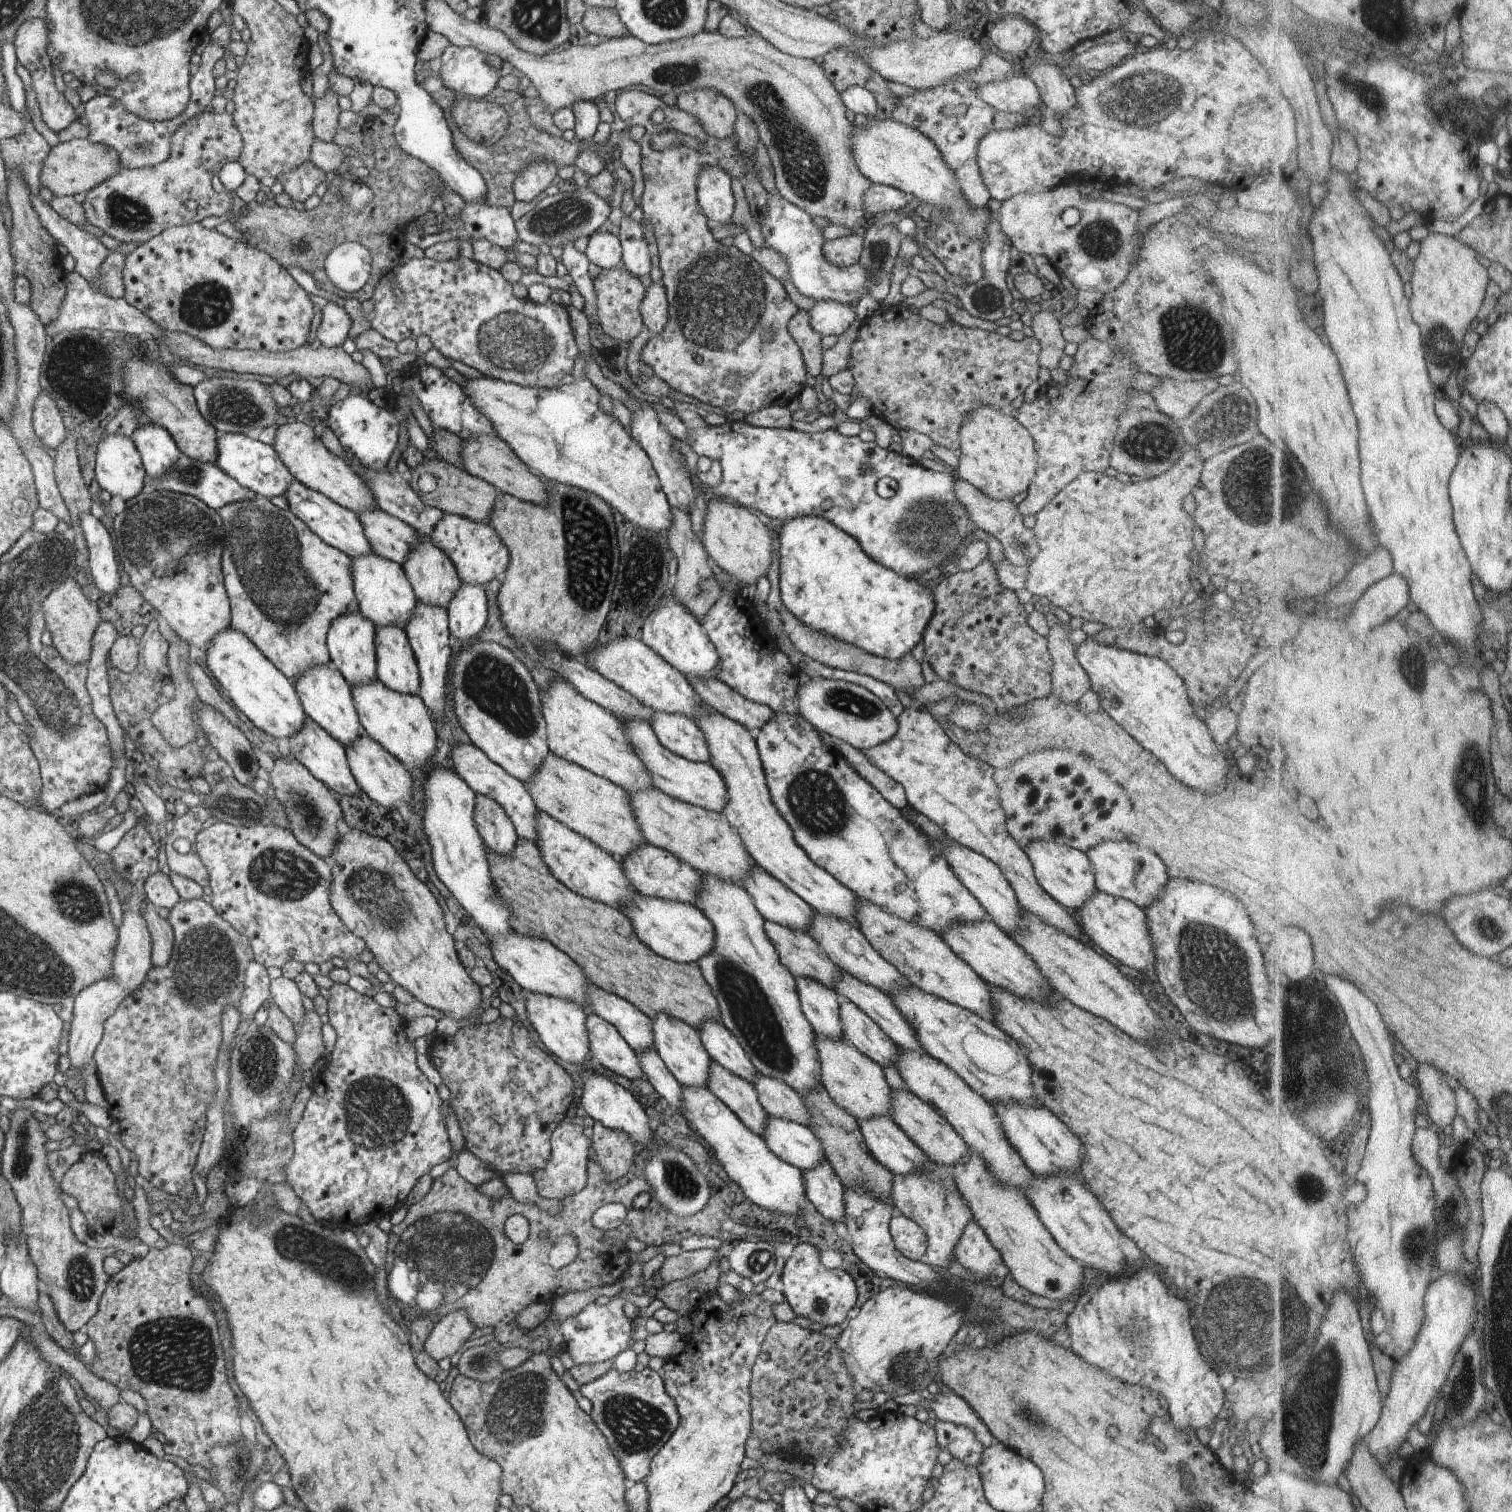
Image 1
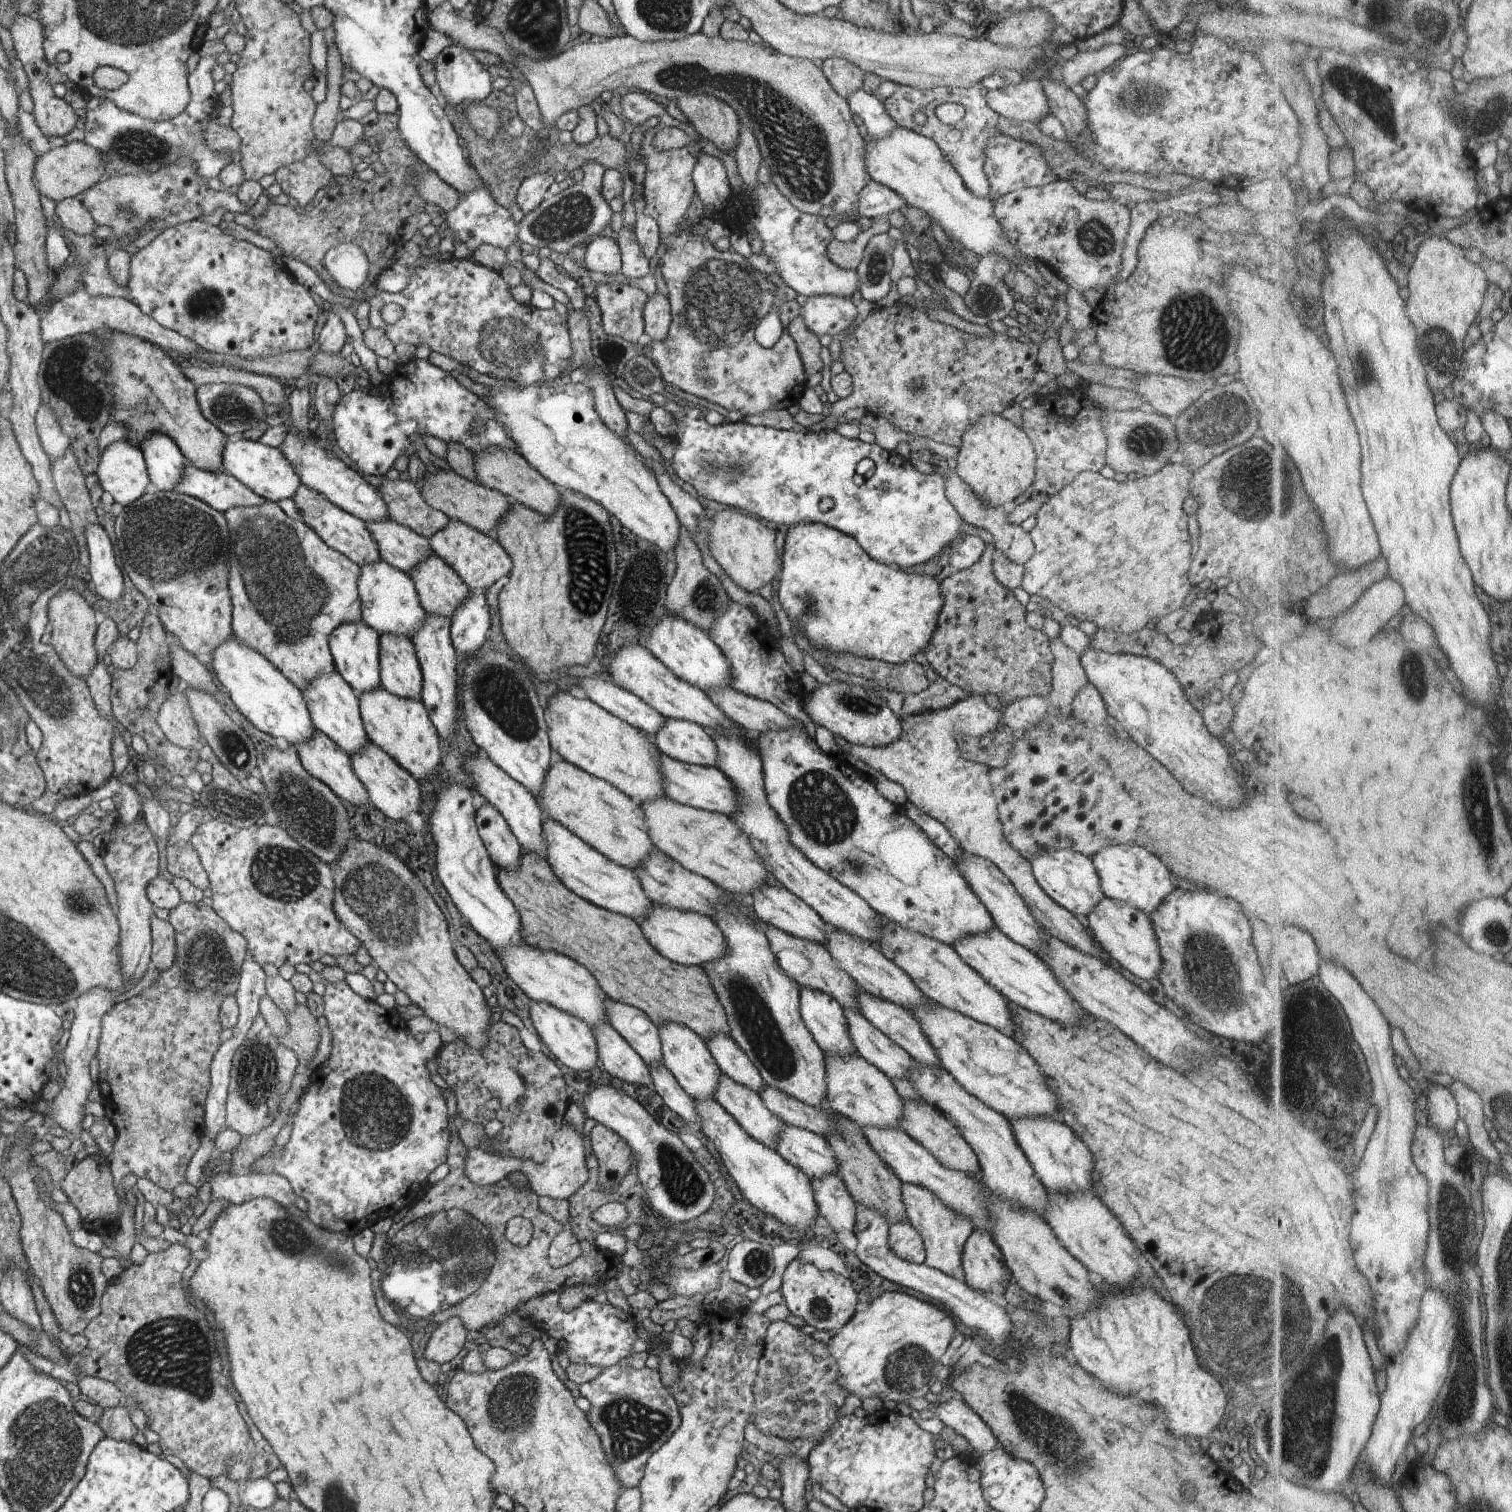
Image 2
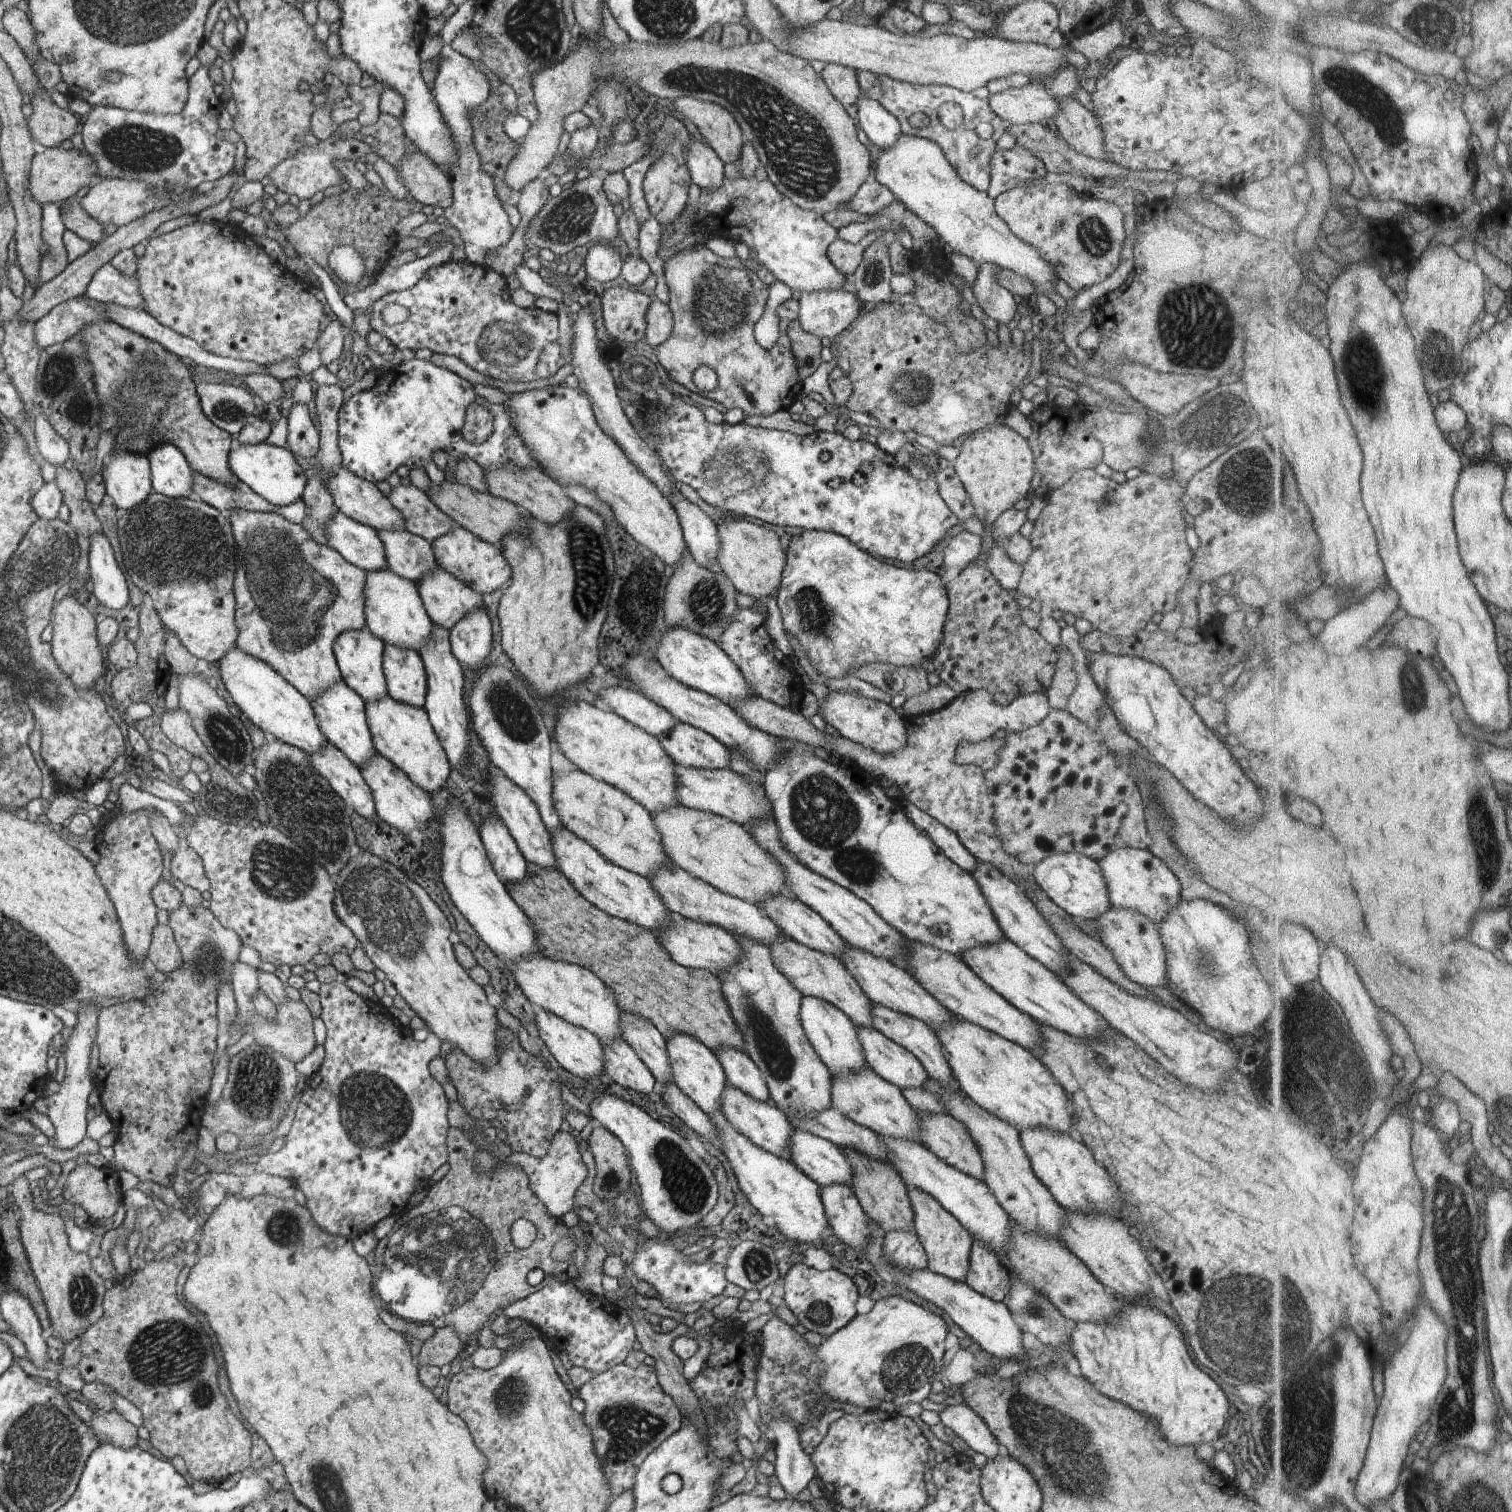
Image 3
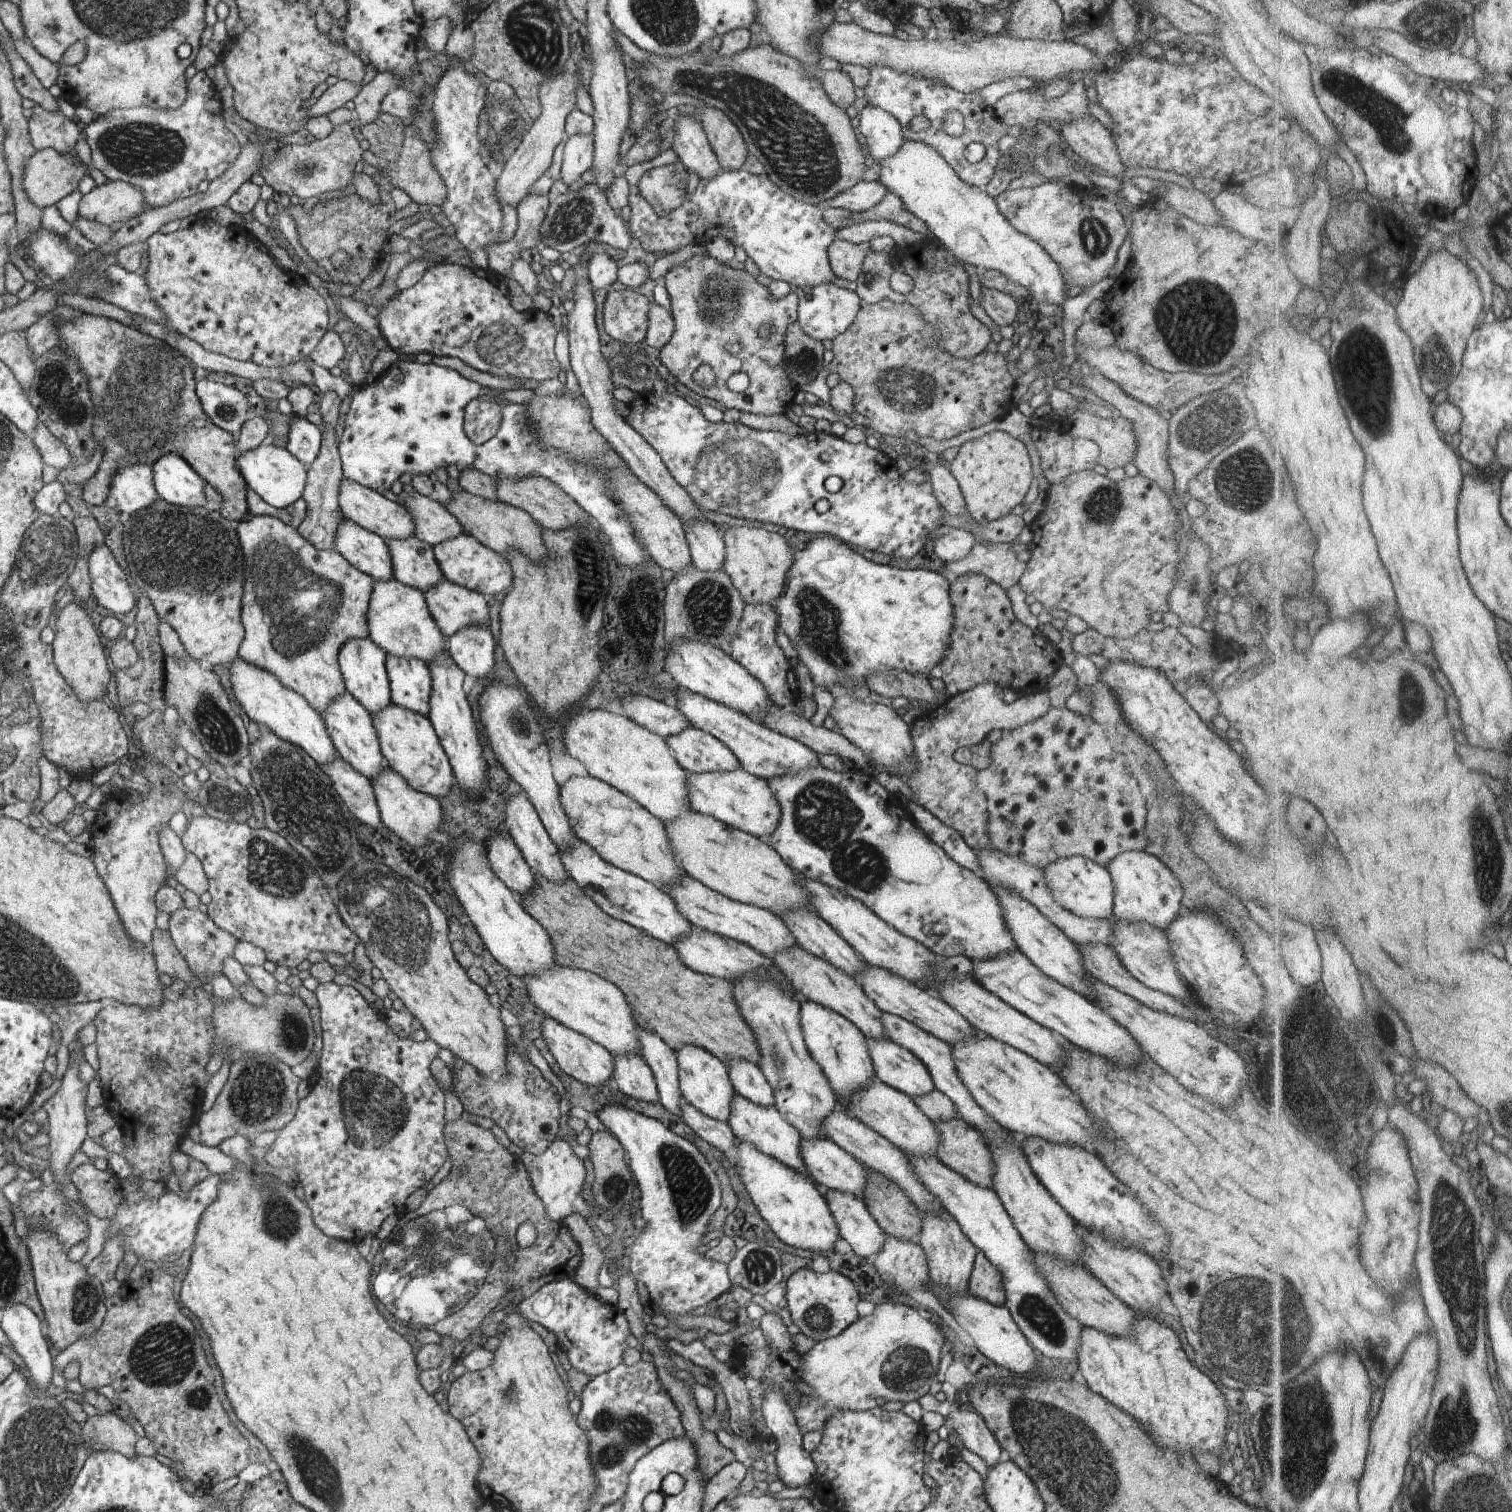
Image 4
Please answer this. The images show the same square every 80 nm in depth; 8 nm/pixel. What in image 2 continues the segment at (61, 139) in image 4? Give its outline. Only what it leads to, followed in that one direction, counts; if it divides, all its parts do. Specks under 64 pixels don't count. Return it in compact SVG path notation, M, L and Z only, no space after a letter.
M17 16L9 31L12 34L18 64L24 68L29 78L29 88L34 103L33 117L37 125L47 138L66 136L76 126L78 118L76 112L64 102L64 99L56 98L52 92L47 73L50 64L43 51L43 26L36 16Z

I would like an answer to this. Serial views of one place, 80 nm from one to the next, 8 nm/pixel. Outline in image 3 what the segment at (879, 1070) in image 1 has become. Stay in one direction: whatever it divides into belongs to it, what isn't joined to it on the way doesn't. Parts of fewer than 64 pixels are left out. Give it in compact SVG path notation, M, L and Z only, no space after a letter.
M868 1066L861 1071L846 1071L844 1075L836 1075L831 1079L831 1106L877 1135L921 1143L917 1112L908 1104L898 1086L884 1080Z

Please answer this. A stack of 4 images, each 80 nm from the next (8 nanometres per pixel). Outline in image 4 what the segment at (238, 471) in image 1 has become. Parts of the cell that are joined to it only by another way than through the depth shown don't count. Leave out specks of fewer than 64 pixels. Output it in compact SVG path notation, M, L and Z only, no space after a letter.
M262 442L255 449L243 452L237 458L237 469L245 477L249 489L257 492L268 504L274 508L284 508L296 503L304 494L308 484L308 467L287 447L274 443Z

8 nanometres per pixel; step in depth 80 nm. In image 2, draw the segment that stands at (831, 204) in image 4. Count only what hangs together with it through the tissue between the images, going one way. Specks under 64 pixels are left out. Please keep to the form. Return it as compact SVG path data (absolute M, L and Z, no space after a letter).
M871 180L860 193L858 217L868 223L876 216L890 214L907 205L894 189Z

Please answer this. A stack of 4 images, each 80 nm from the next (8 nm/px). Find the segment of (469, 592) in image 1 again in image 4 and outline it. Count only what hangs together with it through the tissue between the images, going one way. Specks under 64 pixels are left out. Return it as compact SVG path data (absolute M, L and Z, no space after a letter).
M478 623L458 629L447 638L447 651L465 674L484 684L501 673L494 659L496 644L489 623Z

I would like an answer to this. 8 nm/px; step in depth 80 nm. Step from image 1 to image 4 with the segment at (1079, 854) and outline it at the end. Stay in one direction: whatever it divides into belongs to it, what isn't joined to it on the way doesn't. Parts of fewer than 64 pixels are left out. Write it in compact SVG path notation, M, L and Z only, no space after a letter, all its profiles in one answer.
M1070 855L1069 857L1060 857L1059 860L1052 861L1040 870L1044 870L1048 890L1062 908L1085 919L1110 920L1113 914L1114 885L1105 864L1096 864L1095 861L1082 855Z

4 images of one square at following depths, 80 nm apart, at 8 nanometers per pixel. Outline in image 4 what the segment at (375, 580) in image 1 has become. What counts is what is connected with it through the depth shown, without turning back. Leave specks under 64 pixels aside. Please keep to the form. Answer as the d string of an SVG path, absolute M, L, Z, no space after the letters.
M392 577L379 580L373 588L369 602L369 638L380 645L387 654L402 658L431 661L436 655L447 651L447 638L433 619L420 589L402 584Z

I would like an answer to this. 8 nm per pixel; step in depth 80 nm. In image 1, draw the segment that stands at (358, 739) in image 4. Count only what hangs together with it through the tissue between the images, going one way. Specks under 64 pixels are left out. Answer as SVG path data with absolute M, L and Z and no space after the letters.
M331 660L325 665L310 667L300 679L294 680L294 684L308 718L325 728L331 737L341 741L346 750L362 736L364 730L357 713L353 687Z

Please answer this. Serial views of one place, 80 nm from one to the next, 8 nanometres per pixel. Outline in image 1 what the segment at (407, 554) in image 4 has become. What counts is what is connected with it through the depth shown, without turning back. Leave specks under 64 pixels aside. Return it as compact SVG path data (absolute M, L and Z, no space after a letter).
M382 509L362 511L359 516L373 552L399 565L406 563L420 542L415 529Z

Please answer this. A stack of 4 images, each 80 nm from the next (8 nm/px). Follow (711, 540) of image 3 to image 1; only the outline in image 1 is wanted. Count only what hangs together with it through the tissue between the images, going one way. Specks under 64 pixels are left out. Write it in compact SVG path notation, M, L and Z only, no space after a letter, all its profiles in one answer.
M642 403L640 409L631 411L630 422L631 436L642 447L648 455L652 466L658 475L660 486L667 496L671 508L681 508L688 511L694 503L693 477L689 475L686 457L679 450L674 449L676 439L660 425L657 413L647 405Z

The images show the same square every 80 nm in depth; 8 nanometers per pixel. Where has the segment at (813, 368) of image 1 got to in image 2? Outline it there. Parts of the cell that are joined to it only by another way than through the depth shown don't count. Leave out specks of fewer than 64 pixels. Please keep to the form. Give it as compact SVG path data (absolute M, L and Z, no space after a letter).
M802 314L793 318L789 324L789 333L797 342L797 348L803 364L805 366L806 375L810 376L816 372L822 371L822 360L820 359L820 345L819 337L816 336L806 325Z

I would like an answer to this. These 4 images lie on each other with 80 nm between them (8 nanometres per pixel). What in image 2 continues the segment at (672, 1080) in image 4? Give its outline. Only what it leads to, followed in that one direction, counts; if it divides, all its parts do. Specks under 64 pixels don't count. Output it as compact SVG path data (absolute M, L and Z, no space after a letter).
M610 997L604 999L604 1008L607 1022L610 1023L618 1031L618 1034L623 1036L624 1040L642 1057L642 1060L647 1064L648 1068L654 1063L662 1063L659 1030L643 1010L611 999Z

